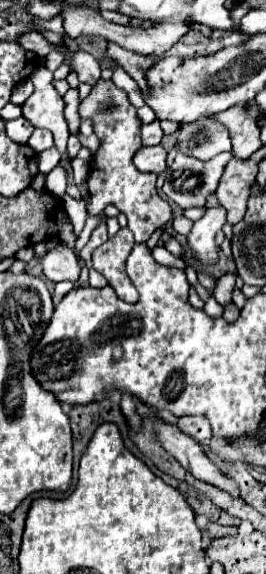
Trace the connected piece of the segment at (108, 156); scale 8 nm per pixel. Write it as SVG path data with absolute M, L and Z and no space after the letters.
M99 80L99 84L91 90L91 94L81 102L79 116L83 120L85 118L93 120L95 134L99 138L99 150L93 154L93 158L89 162L89 178L87 178L87 186L89 186L89 194L91 194L87 214L97 216L99 224L91 232L91 238L85 244L85 248L81 250L81 258L85 260L85 264L89 268L89 284L93 288L95 286L103 288L103 286L107 286L107 280L101 278L101 274L91 268L91 254L95 248L99 248L107 240L107 224L103 220L105 206L113 204L127 216L129 230L135 236L135 242L147 242L155 230L159 230L165 222L169 222L171 206L157 194L157 188L155 188L157 176L139 172L133 164L133 156L141 148L141 122L137 118L137 108L131 106L131 102L123 90L119 90L113 82Z

